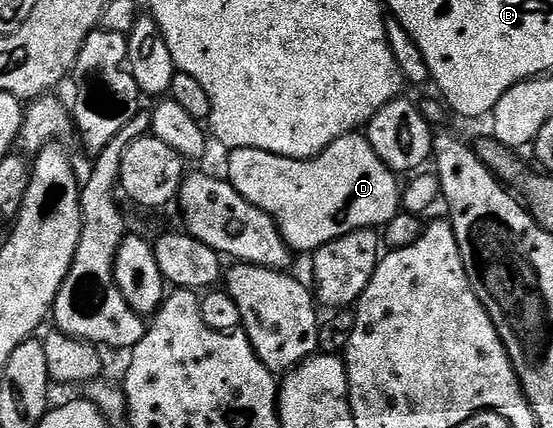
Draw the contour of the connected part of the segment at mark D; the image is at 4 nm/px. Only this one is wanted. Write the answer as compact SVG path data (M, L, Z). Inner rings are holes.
M353 132L343 134L338 140L334 140L334 144L330 144L320 154L314 158L283 158L277 154L271 154L265 150L255 150L254 148L242 148L241 150L231 151L227 155L228 158L228 174L227 181L231 182L232 187L242 195L250 204L254 204L258 209L266 211L272 219L276 221L276 226L280 230L280 234L284 238L284 243L293 251L308 250L307 252L315 252L318 248L322 248L326 244L330 244L334 240L338 240L342 236L346 236L355 230L371 230L373 228L383 228L388 225L390 220L394 220L396 214L401 213L401 195L402 182L392 169L383 162L378 156L378 152L374 152L374 148L368 142L367 137L363 133Z

